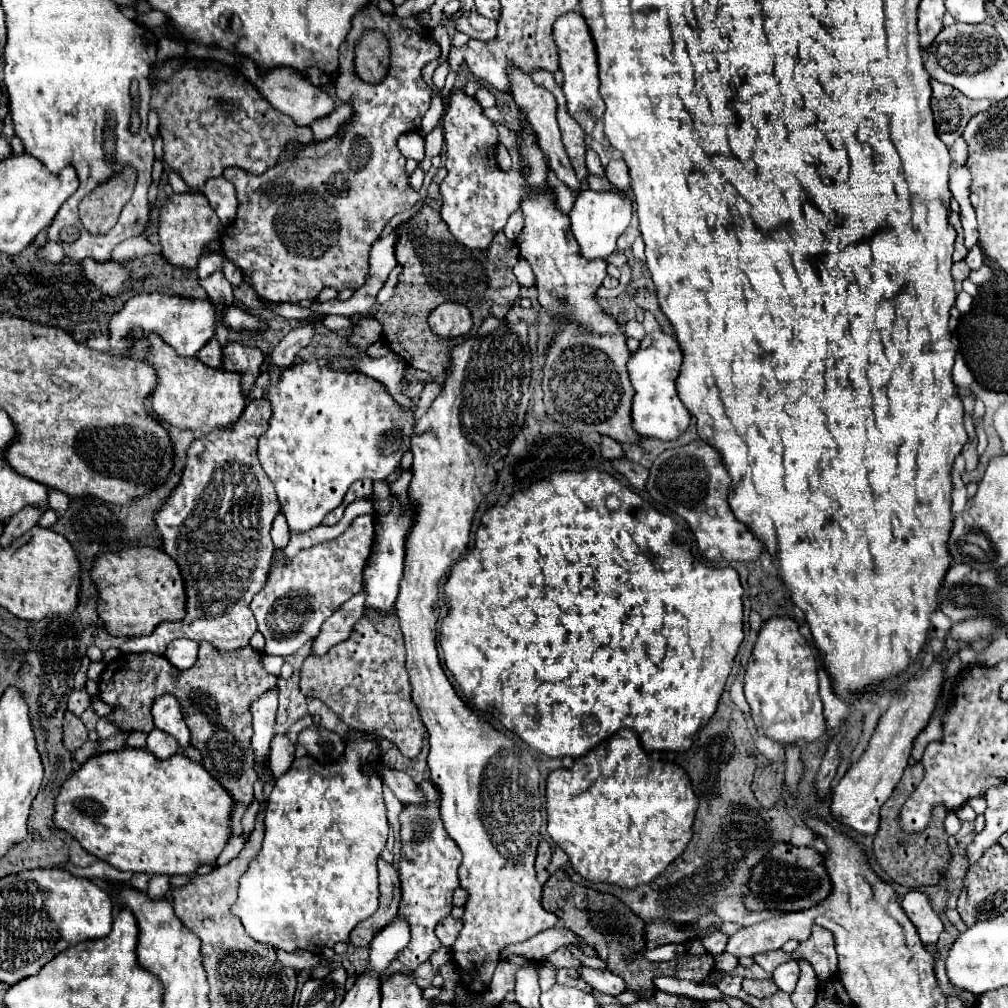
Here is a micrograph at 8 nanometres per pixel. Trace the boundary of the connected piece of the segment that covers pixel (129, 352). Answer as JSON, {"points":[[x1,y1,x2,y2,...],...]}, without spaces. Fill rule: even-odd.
{"points":[[138,294,132,296,122,310,118,310,108,322,108,338,112,356,127,356,136,359,146,359,150,344,150,334,160,336,166,344,170,344,180,356,194,356,212,336,216,328,214,304,210,300,190,300,176,298,164,294],[134,328,142,330,142,338,134,338]]}

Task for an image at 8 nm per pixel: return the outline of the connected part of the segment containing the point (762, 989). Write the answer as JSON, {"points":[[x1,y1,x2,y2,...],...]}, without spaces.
{"points":[[744,980,742,988,746,994,756,998,766,998,778,992,778,986,772,980]]}

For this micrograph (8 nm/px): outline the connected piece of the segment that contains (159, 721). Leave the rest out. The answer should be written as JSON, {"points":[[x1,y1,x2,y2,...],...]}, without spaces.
{"points":[[164,694,154,702,152,716,158,730,174,736,182,748,190,746,190,730,182,718,178,700,173,694]]}

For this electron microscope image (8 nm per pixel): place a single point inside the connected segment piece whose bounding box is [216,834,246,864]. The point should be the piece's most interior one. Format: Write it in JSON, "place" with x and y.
{"place":[236,844]}

